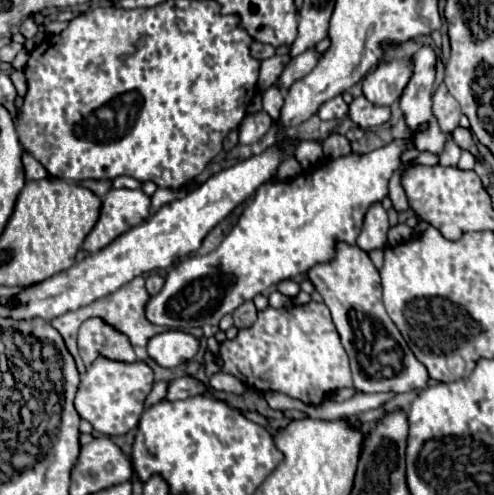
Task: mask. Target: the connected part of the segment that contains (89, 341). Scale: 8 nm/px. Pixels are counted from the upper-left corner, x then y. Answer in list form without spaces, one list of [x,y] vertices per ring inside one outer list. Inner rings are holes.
[[[90,317],[80,325],[78,353],[86,367],[90,367],[92,361],[100,355],[126,363],[136,361],[136,353],[128,337],[124,337],[124,333],[118,329],[112,329],[112,325],[106,321],[100,321],[100,317]]]

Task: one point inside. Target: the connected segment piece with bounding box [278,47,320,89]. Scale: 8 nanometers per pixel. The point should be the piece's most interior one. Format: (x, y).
(302, 64)

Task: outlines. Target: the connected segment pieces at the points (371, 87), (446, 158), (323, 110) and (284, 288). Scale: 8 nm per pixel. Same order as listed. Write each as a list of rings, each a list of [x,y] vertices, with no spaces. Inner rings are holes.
[[[394,59],[390,63],[380,63],[376,69],[372,69],[362,85],[364,85],[364,97],[372,101],[374,105],[392,105],[400,99],[400,93],[412,79],[412,59]]]
[[[448,137],[444,153],[440,155],[440,165],[456,165],[460,159],[460,153],[462,153],[462,149],[452,141],[452,137]]]
[[[338,95],[338,97],[334,97],[334,99],[326,101],[326,103],[320,107],[318,117],[320,117],[322,121],[330,121],[330,119],[344,119],[344,117],[348,117],[348,105],[346,105],[346,103],[344,103],[344,99]]]
[[[288,279],[288,281],[280,281],[280,283],[276,285],[276,289],[278,289],[282,295],[286,295],[286,297],[296,297],[296,295],[300,293],[300,283]]]

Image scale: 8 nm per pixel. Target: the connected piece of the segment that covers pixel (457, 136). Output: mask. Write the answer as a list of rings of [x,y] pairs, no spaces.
[[[458,127],[454,133],[452,133],[452,137],[454,137],[454,141],[462,147],[462,149],[468,149],[470,153],[474,153],[476,155],[476,147],[474,147],[474,137],[472,137],[472,133],[468,131],[468,129],[462,129],[462,127]]]

